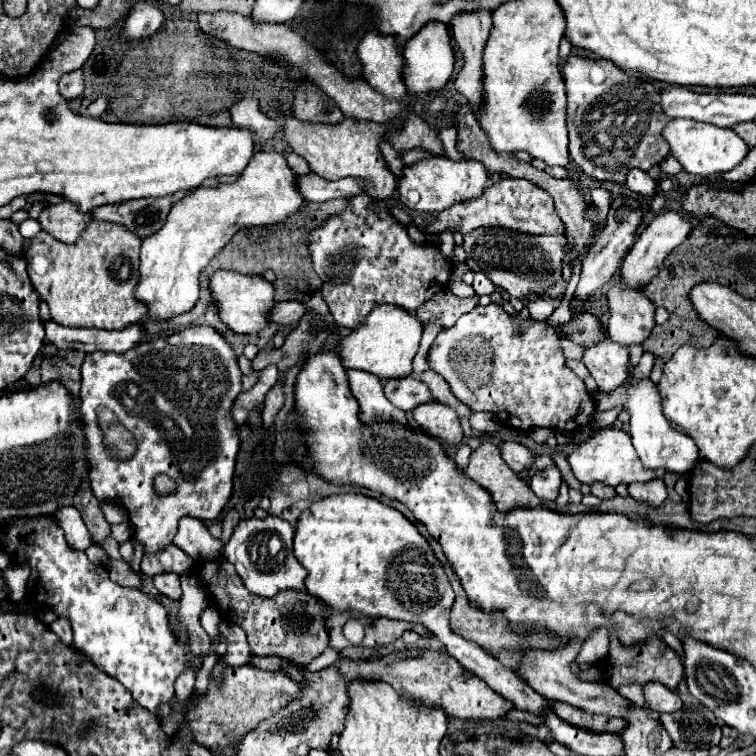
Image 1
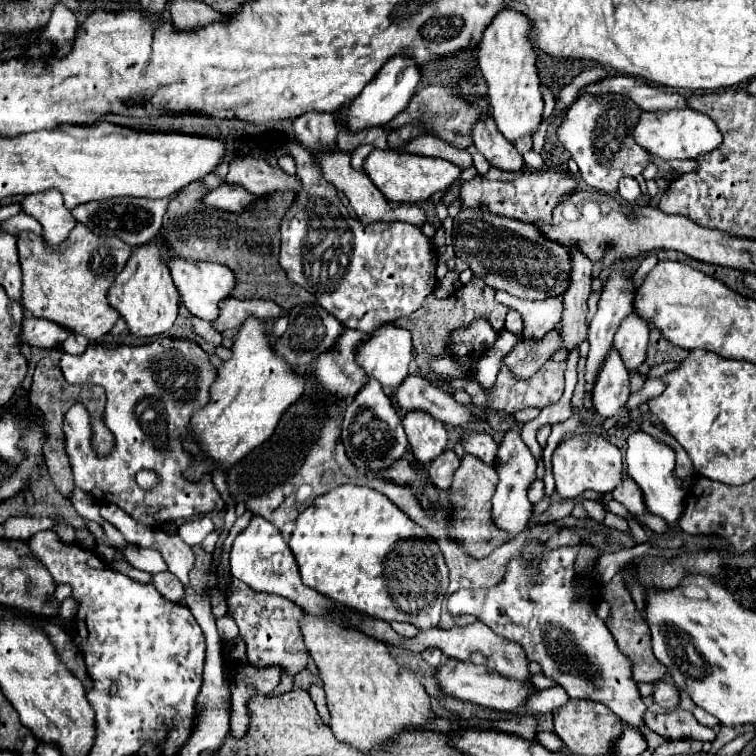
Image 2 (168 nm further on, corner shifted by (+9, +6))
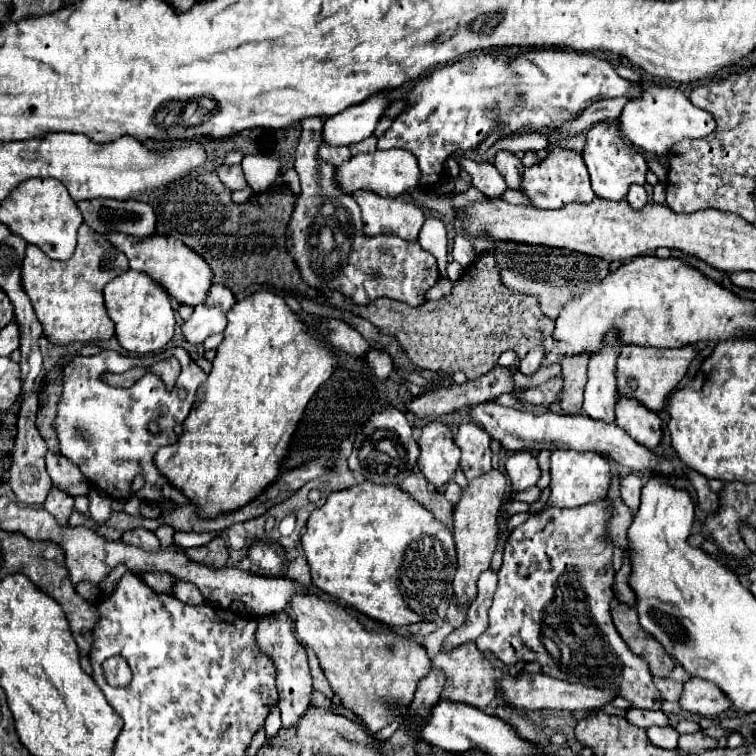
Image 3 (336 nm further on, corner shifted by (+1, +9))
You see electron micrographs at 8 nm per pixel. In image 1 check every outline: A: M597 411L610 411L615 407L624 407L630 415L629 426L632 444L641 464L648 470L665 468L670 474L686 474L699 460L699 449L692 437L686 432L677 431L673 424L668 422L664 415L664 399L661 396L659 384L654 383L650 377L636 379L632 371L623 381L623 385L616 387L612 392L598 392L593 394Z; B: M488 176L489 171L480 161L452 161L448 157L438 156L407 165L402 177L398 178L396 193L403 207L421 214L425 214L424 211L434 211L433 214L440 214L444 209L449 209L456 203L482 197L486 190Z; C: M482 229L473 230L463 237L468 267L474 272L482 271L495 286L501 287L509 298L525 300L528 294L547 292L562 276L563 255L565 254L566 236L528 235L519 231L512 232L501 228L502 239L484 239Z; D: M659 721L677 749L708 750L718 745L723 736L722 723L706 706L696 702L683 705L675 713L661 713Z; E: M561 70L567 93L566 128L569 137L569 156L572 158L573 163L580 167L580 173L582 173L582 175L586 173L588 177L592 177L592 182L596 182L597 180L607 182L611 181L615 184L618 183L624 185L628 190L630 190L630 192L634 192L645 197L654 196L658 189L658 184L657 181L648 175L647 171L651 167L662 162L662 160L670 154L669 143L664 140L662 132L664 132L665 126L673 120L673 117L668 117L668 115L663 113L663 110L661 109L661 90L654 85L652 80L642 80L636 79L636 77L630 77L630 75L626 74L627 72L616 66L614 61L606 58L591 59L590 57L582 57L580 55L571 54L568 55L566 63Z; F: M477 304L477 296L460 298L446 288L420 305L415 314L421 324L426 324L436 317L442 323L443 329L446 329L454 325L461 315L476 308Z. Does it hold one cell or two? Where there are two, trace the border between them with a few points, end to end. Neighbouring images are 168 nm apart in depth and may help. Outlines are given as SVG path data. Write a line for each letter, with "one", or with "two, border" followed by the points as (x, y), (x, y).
A: one
B: one
C: one
D: one
E: two, border (646, 171), (634, 167), (625, 176), (624, 184)
F: one

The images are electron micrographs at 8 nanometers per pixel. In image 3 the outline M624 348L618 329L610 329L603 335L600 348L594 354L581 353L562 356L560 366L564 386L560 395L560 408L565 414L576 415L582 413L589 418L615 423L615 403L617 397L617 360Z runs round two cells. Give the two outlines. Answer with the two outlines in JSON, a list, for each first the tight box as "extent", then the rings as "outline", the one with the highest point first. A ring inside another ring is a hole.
[{"extent":[582,329,623,423],"outline":[[[610,329],[603,335],[599,350],[590,355],[582,403],[582,414],[589,418],[615,423],[616,369],[623,348],[618,329]]]},{"extent":[560,353,590,414],"outline":[[[588,353],[562,356],[560,375],[562,375],[564,386],[560,395],[560,408],[565,414],[582,413],[589,360],[590,354]]]}]

